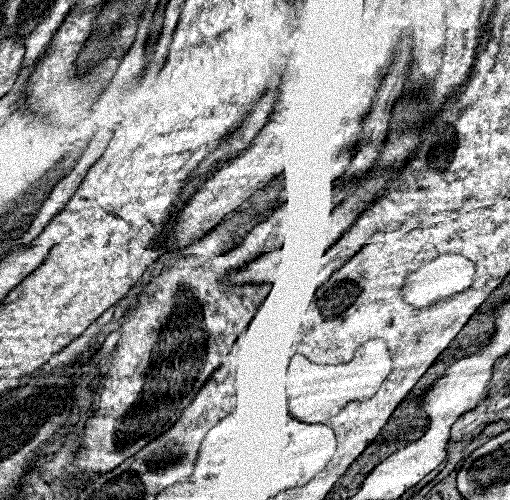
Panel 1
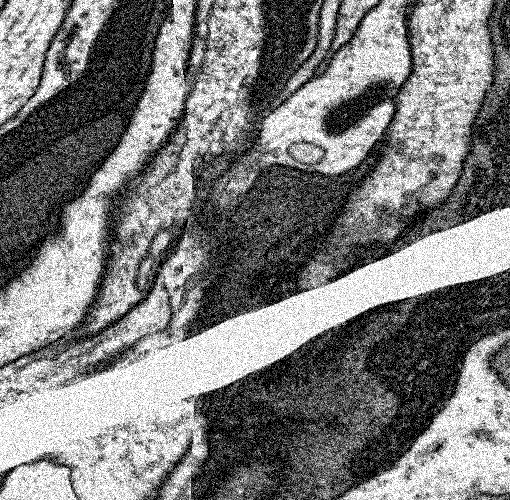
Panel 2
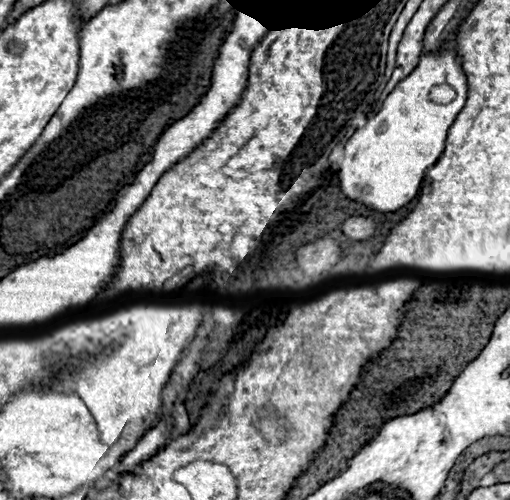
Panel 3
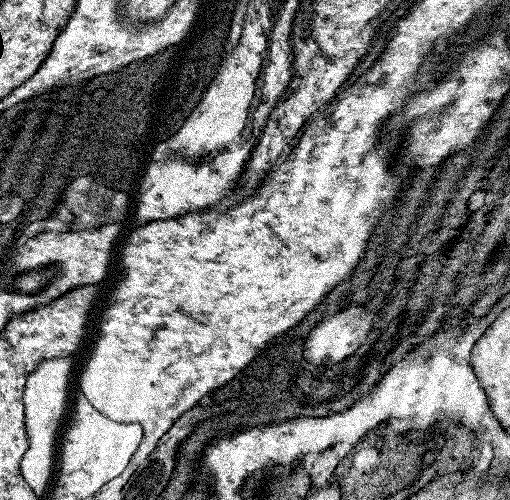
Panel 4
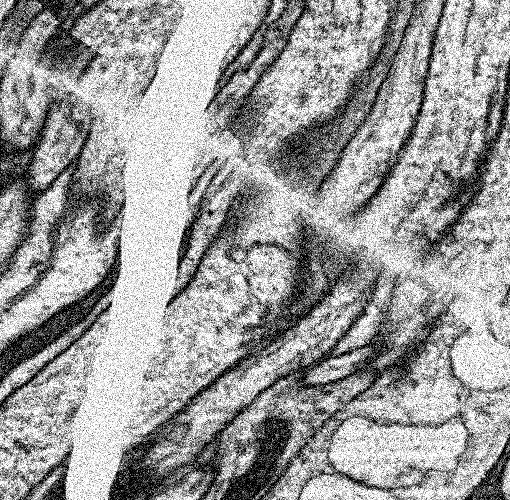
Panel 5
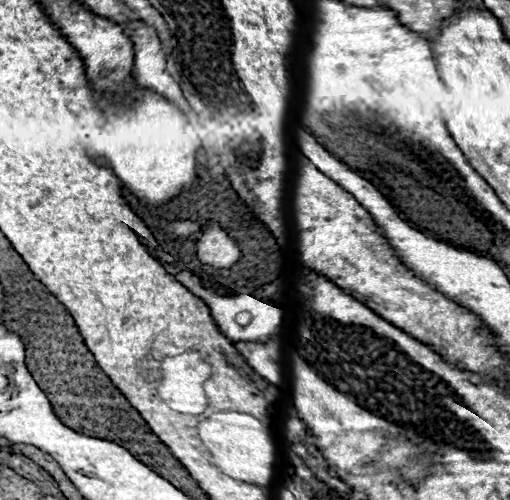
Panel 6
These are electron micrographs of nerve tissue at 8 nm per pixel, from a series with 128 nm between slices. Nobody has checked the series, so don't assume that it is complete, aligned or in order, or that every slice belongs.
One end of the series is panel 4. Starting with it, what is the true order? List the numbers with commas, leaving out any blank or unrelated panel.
4, 2, 3, 6, 1, 5

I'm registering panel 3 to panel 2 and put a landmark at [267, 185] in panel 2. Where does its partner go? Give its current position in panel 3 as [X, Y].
[326, 222]

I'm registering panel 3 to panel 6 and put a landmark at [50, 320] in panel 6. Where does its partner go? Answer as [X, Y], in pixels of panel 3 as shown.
[463, 297]

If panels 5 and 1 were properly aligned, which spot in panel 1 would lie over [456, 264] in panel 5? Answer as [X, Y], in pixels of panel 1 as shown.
[465, 225]

